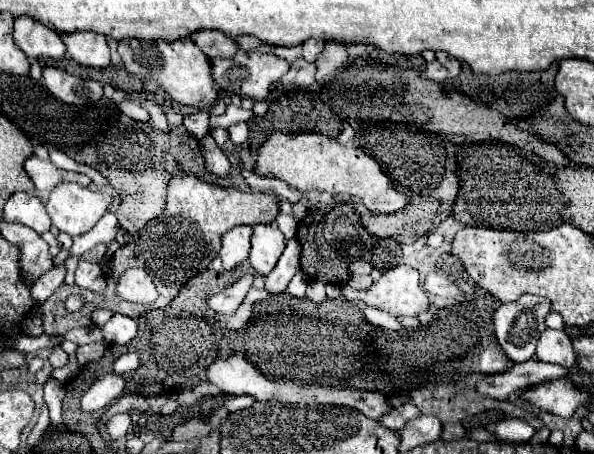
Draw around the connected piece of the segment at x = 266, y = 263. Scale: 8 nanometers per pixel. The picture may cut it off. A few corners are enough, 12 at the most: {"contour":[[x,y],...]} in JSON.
{"contour":[[254,225],[248,263],[268,275],[286,247],[276,225]]}

